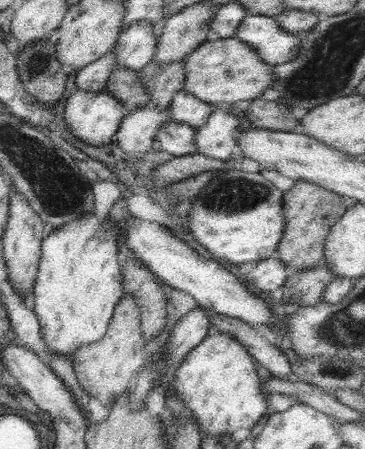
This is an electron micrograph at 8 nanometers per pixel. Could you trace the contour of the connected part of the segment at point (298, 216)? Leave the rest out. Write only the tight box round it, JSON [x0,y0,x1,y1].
[274,181,345,276]

